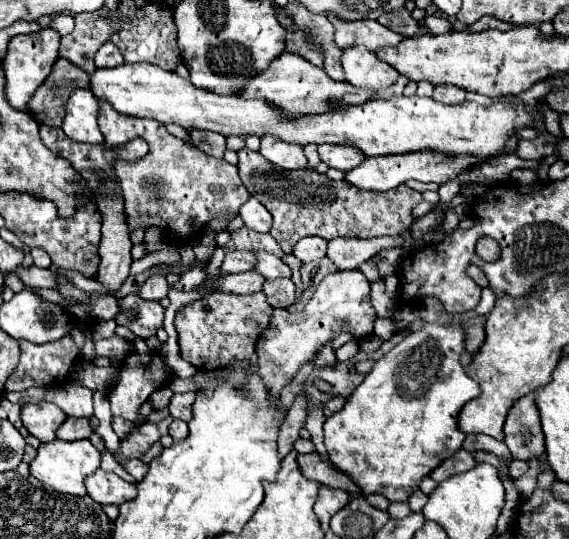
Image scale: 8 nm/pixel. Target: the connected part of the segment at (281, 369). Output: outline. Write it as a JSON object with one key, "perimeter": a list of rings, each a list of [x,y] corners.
{"perimeter":[[[361,270],[333,272],[319,284],[303,312],[295,314],[285,308],[273,310],[269,326],[257,340],[259,364],[251,368],[263,376],[271,396],[279,398],[281,388],[295,376],[301,364],[315,356],[317,348],[321,348],[325,340],[331,340],[341,332],[351,332],[355,338],[369,336],[373,332],[375,316],[377,314],[369,302],[369,282],[361,274]]]}

